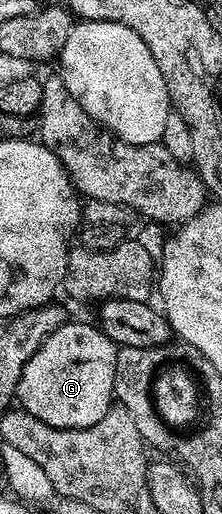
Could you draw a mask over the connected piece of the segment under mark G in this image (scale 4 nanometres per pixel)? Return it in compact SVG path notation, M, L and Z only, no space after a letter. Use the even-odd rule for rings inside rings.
M66 321L62 327L55 329L55 333L51 333L51 337L47 337L47 341L43 341L43 345L37 350L35 357L31 357L31 361L27 361L21 379L17 383L16 398L19 400L20 410L39 417L39 421L52 427L95 425L95 421L103 418L115 403L113 386L115 385L117 348L117 344L108 339L100 326L93 324L92 327L89 323Z

